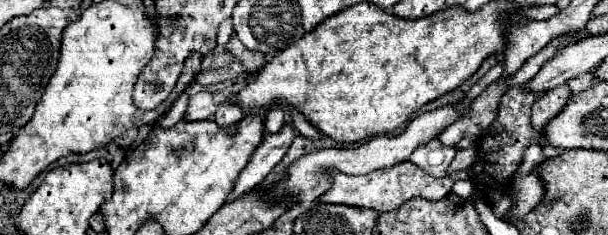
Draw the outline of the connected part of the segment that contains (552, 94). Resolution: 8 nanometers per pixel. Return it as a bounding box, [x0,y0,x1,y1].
[531,84,571,134]

